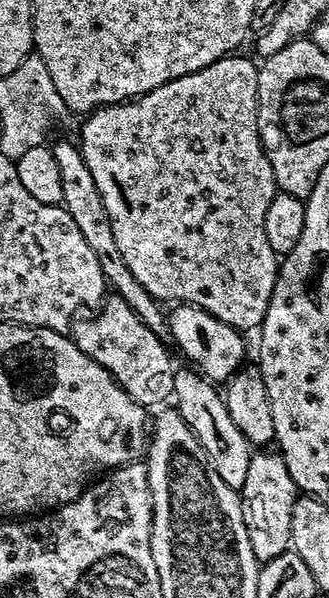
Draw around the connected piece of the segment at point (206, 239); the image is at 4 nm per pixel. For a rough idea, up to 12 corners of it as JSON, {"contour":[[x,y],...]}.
{"contour":[[223,56],[80,138],[157,302],[263,325],[262,72]]}

